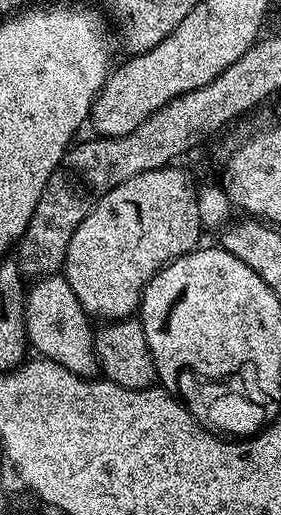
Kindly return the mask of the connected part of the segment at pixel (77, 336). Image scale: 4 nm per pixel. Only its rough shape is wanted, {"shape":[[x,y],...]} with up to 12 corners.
{"shape":[[62,274],[26,289],[27,343],[78,376],[100,371],[92,317]]}

